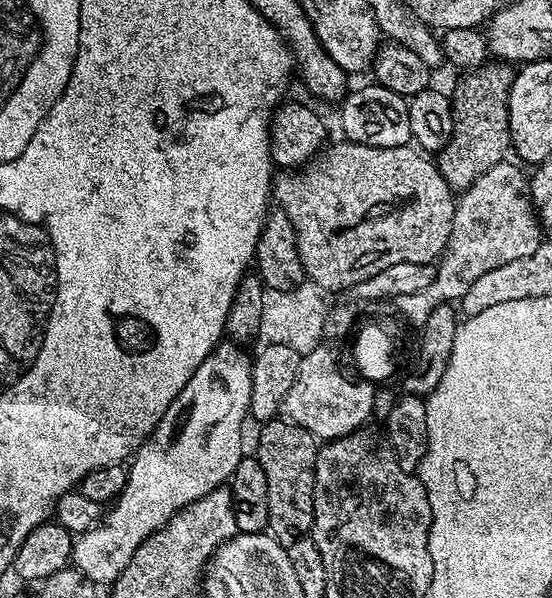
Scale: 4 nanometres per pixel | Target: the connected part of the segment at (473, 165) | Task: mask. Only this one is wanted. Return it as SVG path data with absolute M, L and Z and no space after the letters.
M489 62L480 68L463 73L456 84L456 93L451 93L452 102L452 136L438 153L438 167L446 182L454 190L465 190L491 167L498 166L506 160L510 152L512 135L508 121L508 95L516 77L517 69L508 62Z

